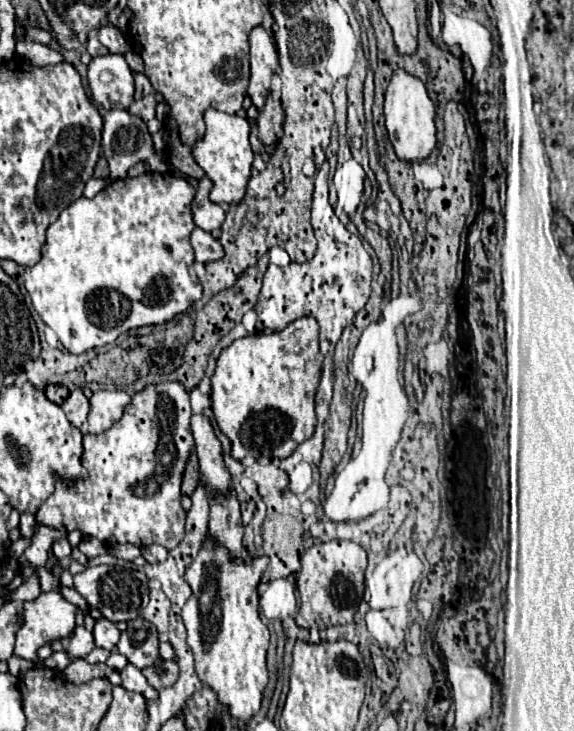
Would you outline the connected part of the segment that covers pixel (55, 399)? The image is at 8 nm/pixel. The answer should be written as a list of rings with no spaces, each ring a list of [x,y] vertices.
[[[51,384],[47,386],[45,395],[51,402],[61,405],[69,395],[69,391],[59,384]]]

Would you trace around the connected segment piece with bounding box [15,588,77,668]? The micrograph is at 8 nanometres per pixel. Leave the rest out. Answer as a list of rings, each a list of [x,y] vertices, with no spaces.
[[[61,588],[57,590],[51,590],[51,592],[41,592],[35,600],[29,600],[29,602],[23,602],[23,612],[21,612],[21,618],[23,618],[23,624],[21,628],[17,630],[17,642],[15,642],[15,654],[19,658],[25,658],[25,660],[31,660],[37,668],[43,668],[43,660],[37,656],[37,650],[45,644],[51,644],[55,640],[63,640],[63,638],[69,638],[75,630],[75,616],[77,616],[77,606],[67,602],[63,596],[61,596]]]

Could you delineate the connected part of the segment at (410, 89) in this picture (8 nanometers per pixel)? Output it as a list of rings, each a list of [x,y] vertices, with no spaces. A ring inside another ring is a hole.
[[[403,68],[393,72],[385,92],[385,124],[389,140],[401,160],[423,160],[435,148],[435,104],[429,98],[425,84]]]

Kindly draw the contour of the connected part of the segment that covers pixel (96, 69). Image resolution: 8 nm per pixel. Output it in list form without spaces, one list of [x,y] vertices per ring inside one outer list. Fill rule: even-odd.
[[[121,54],[93,58],[87,82],[93,102],[105,110],[127,110],[133,102],[133,72]]]

